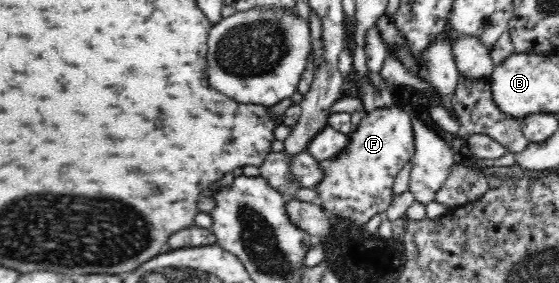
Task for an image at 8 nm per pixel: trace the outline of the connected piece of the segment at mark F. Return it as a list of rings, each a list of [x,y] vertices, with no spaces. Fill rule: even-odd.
[[[396,93],[393,106],[378,106],[377,109],[364,114],[357,130],[349,133],[349,142],[345,150],[337,154],[337,158],[319,161],[325,176],[313,187],[318,193],[318,204],[329,215],[339,216],[364,228],[373,216],[386,212],[389,208],[393,199],[394,180],[415,152],[411,115],[409,111],[405,111],[398,97]]]

